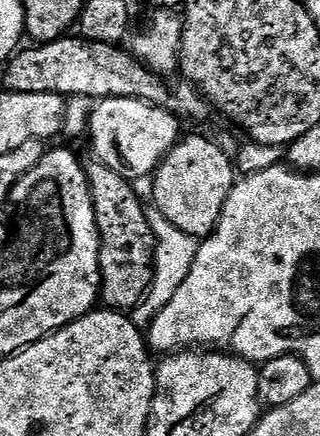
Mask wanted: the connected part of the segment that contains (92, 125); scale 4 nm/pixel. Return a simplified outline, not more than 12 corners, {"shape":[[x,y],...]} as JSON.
{"shape":[[107,97],[87,138],[110,173],[148,178],[179,133],[164,108]]}

